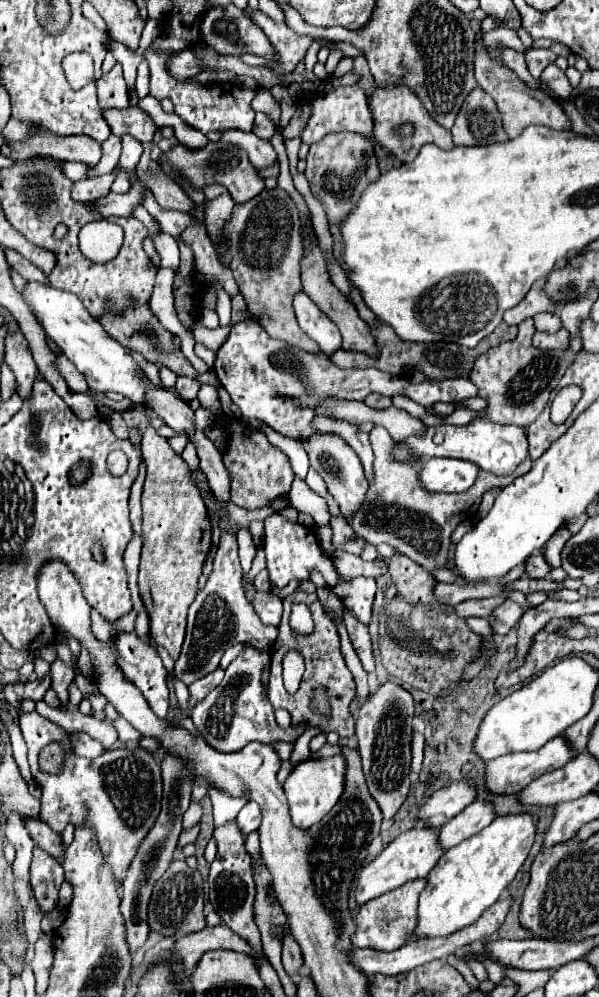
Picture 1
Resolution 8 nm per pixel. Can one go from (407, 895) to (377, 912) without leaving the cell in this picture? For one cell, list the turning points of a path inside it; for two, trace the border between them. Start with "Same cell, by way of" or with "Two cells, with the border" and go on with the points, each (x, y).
Same cell, by way of (392, 905)

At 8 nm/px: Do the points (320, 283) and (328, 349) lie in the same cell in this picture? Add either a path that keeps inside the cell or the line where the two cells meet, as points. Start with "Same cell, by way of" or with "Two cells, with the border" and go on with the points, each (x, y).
Two cells, with the border (303, 291), (336, 324), (343, 338), (342, 349)

